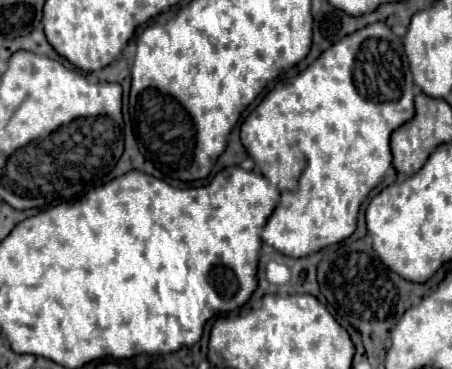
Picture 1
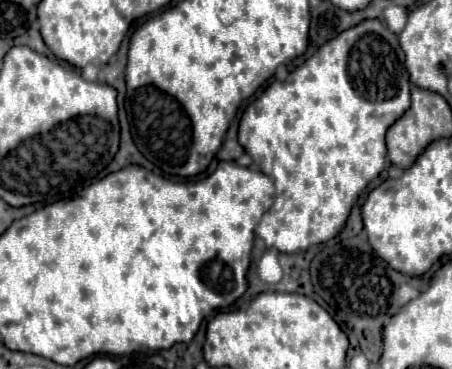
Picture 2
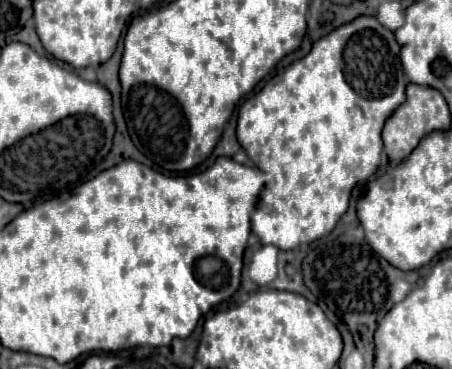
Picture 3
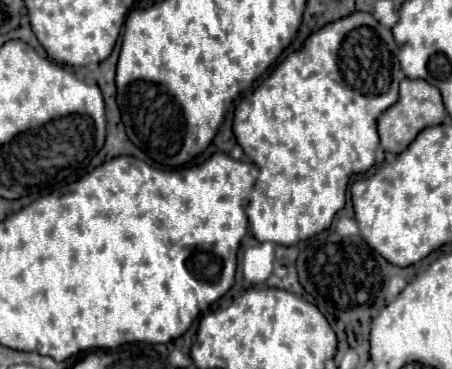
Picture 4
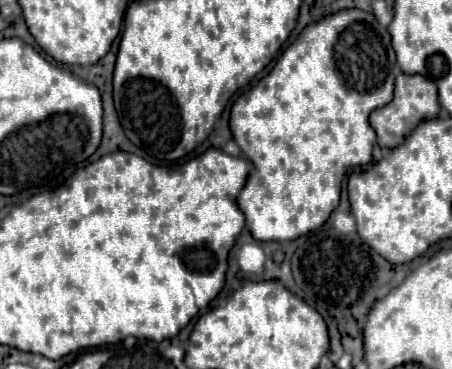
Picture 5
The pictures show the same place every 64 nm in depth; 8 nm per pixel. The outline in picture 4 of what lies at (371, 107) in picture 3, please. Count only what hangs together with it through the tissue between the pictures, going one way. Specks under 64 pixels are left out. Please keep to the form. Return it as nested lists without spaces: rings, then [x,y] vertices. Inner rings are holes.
[[[354,12],[348,18],[332,22],[328,26],[324,26],[322,30],[310,34],[310,38],[306,40],[306,44],[304,44],[304,48],[300,52],[290,54],[252,94],[248,94],[248,96],[244,96],[240,100],[240,104],[234,110],[234,136],[236,136],[238,144],[242,146],[244,154],[260,168],[260,178],[258,178],[256,188],[250,194],[250,202],[246,206],[250,230],[256,236],[258,242],[272,242],[272,244],[282,244],[282,246],[294,246],[294,244],[298,244],[298,240],[308,240],[308,238],[312,238],[312,236],[316,236],[316,234],[320,234],[320,232],[330,228],[334,216],[344,208],[344,196],[346,196],[346,188],[350,184],[350,178],[368,172],[374,166],[374,162],[376,162],[376,150],[380,146],[380,140],[378,140],[378,118],[392,104],[396,104],[398,98],[400,98],[398,96],[400,94],[400,82],[406,76],[400,70],[400,64],[394,62],[396,50],[398,50],[398,44],[394,42],[390,28],[382,26],[372,14]]]

